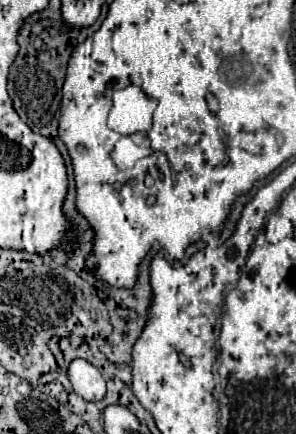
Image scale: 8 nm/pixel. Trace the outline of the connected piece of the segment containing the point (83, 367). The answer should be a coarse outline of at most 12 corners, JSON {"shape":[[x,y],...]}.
{"shape":[[84,358],[70,362],[68,380],[84,400],[102,400],[106,380]]}

